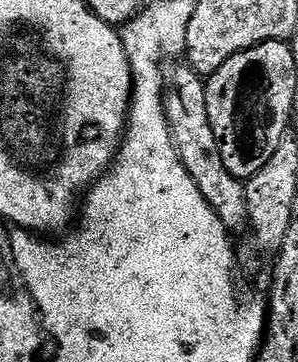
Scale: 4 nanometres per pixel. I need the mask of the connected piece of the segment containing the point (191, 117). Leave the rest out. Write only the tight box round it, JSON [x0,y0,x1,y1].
[164,64,247,232]

